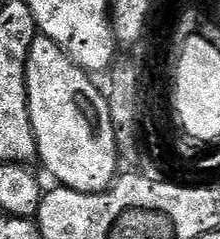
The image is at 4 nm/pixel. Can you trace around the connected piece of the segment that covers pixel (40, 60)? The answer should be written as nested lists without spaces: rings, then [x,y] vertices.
[[[36,34],[27,54],[27,92],[29,93],[29,117],[35,134],[38,162],[47,166],[56,184],[74,191],[97,193],[105,191],[120,174],[119,143],[115,139],[115,126],[109,113],[106,94],[94,83],[92,76],[81,70],[69,56],[49,37]]]

